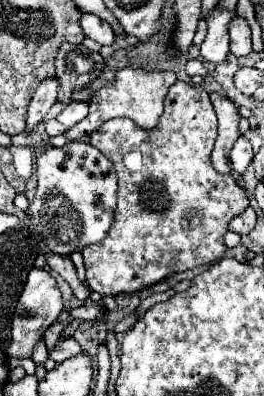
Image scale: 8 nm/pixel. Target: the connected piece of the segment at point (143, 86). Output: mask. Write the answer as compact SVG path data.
M124 67L120 69L112 81L108 81L104 87L100 87L90 103L90 113L74 125L66 137L70 139L82 139L86 141L96 127L100 127L104 121L112 117L125 117L133 120L136 125L143 129L153 129L158 124L158 117L164 110L164 97L168 89L176 83L176 73L174 71L146 71L146 69L134 69L134 67Z

